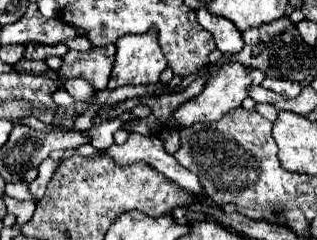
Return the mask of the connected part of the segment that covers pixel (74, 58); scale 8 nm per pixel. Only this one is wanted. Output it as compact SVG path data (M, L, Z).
M114 45L92 47L88 51L68 51L58 71L60 79L82 77L90 81L96 89L106 89L114 65L114 53L116 53Z

